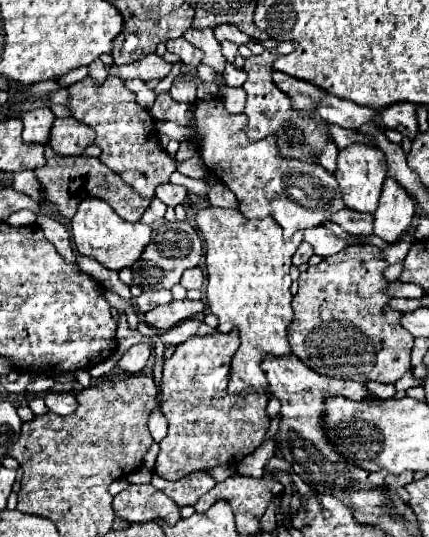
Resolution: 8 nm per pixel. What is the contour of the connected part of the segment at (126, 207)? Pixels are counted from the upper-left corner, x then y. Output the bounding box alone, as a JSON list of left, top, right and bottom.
[35,147,151,223]

